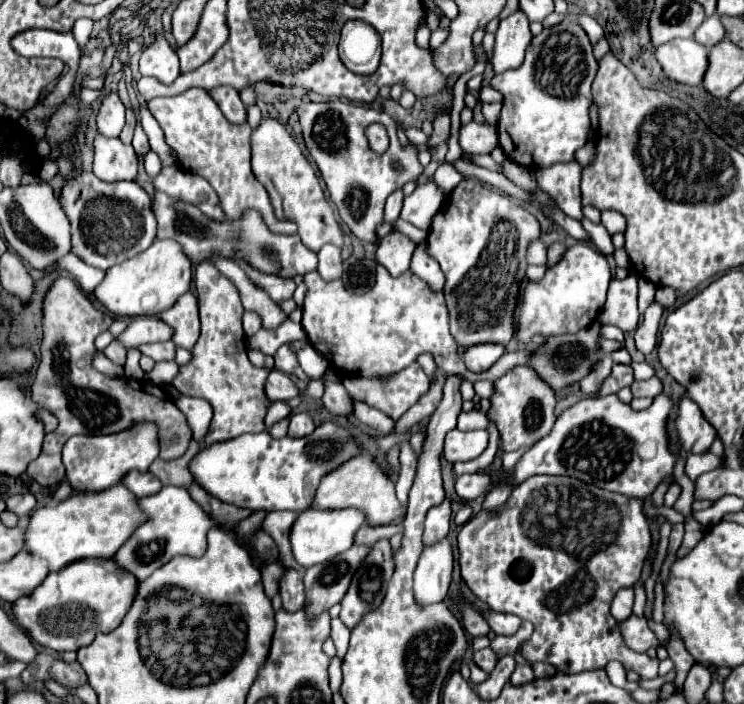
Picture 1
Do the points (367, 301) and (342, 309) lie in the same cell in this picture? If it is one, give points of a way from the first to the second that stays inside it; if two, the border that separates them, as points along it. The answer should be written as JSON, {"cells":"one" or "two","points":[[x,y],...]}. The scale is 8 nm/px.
{"cells":"one","points":[[354,307]]}

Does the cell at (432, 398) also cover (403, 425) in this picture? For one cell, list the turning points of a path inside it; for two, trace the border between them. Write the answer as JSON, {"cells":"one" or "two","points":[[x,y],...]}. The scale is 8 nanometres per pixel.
{"cells":"one","points":[[421,411]]}

